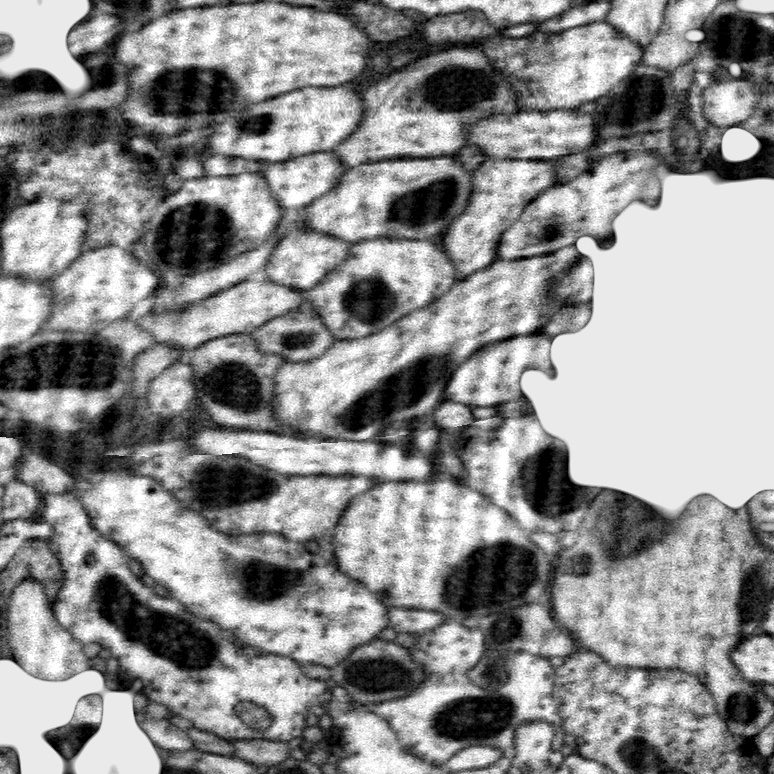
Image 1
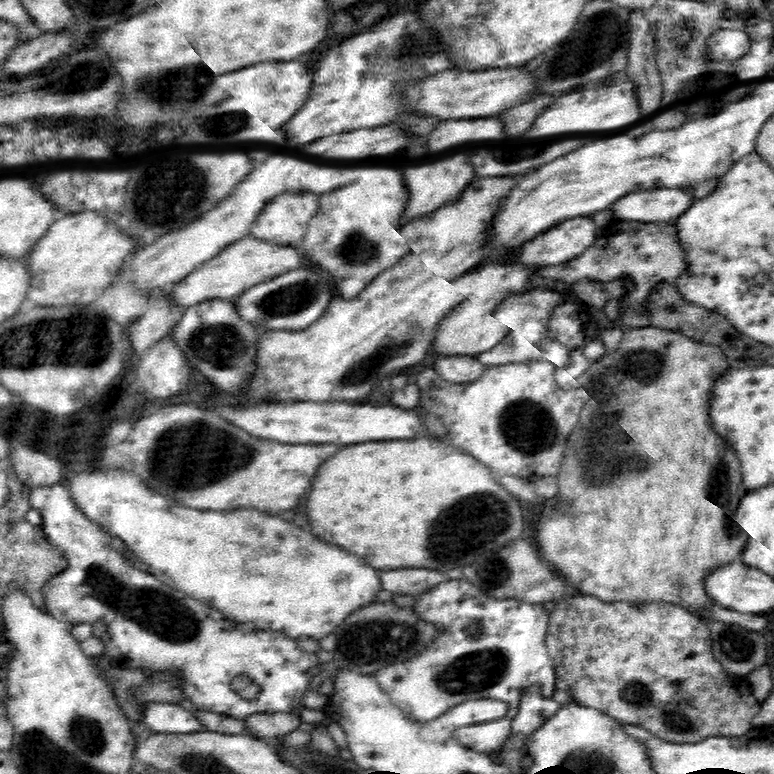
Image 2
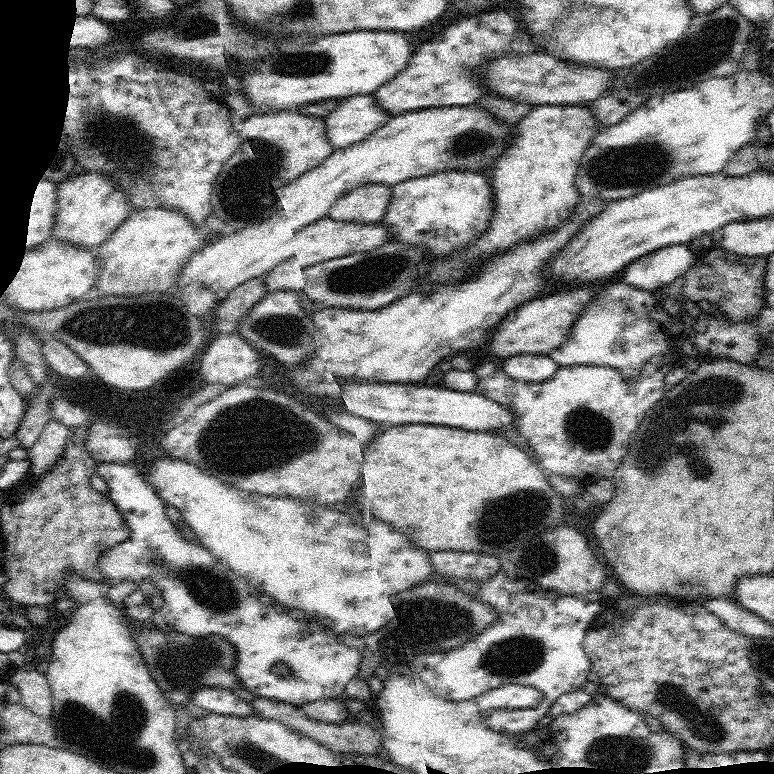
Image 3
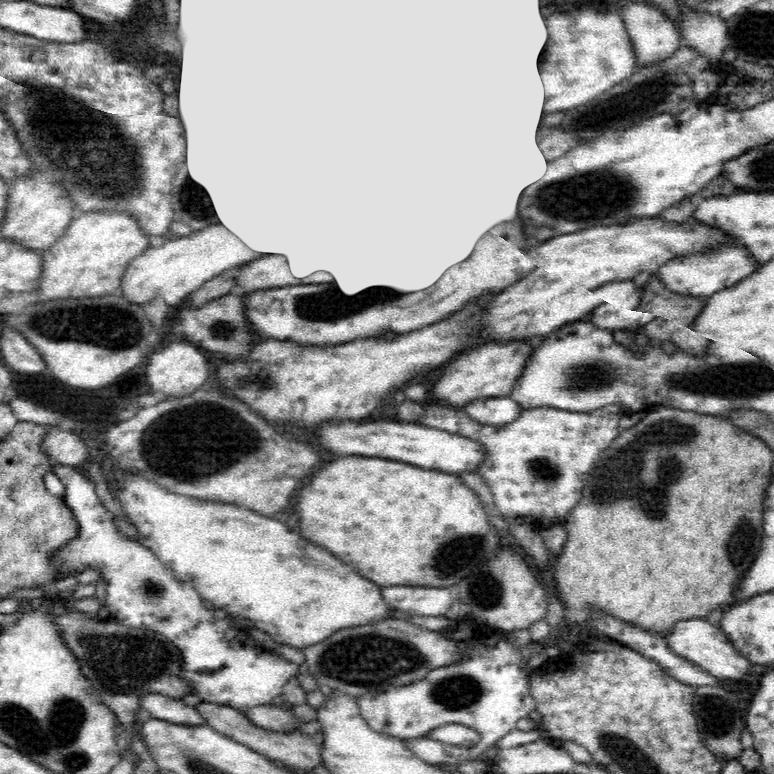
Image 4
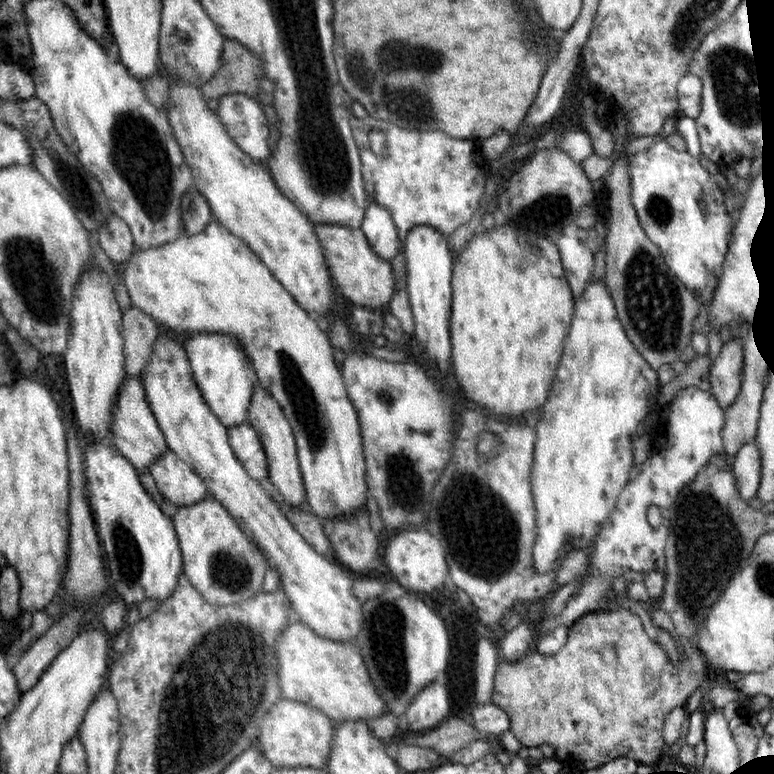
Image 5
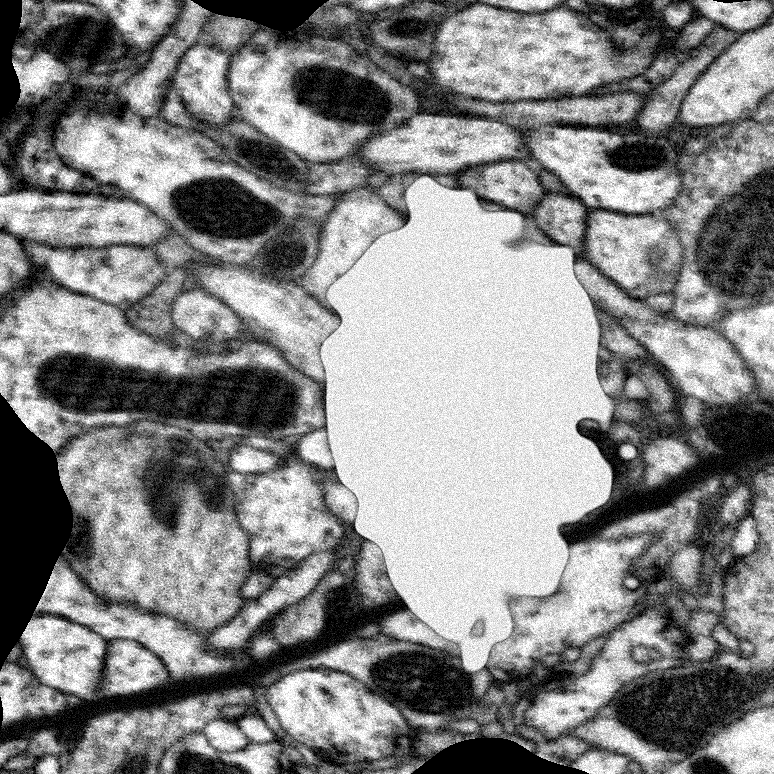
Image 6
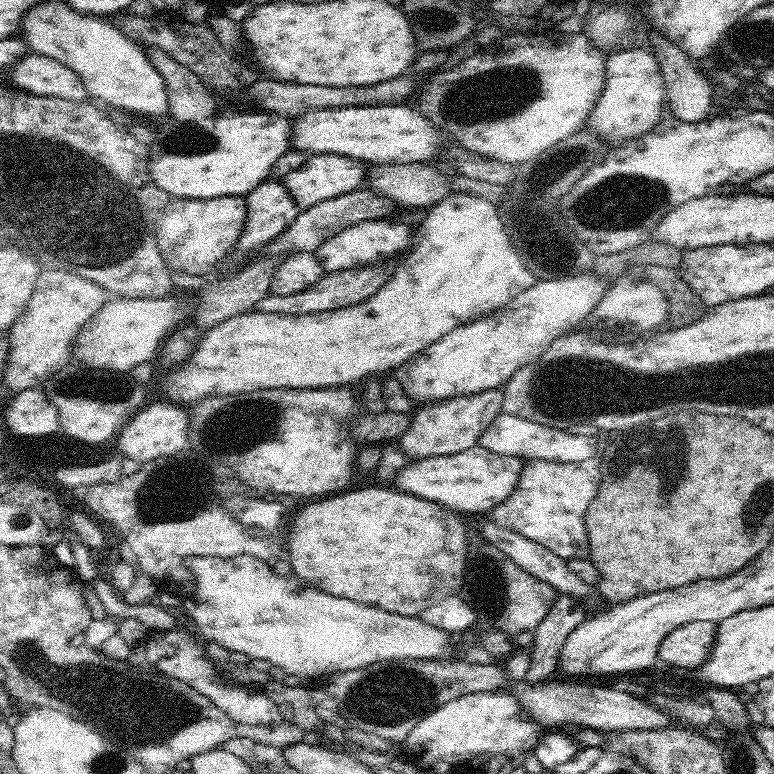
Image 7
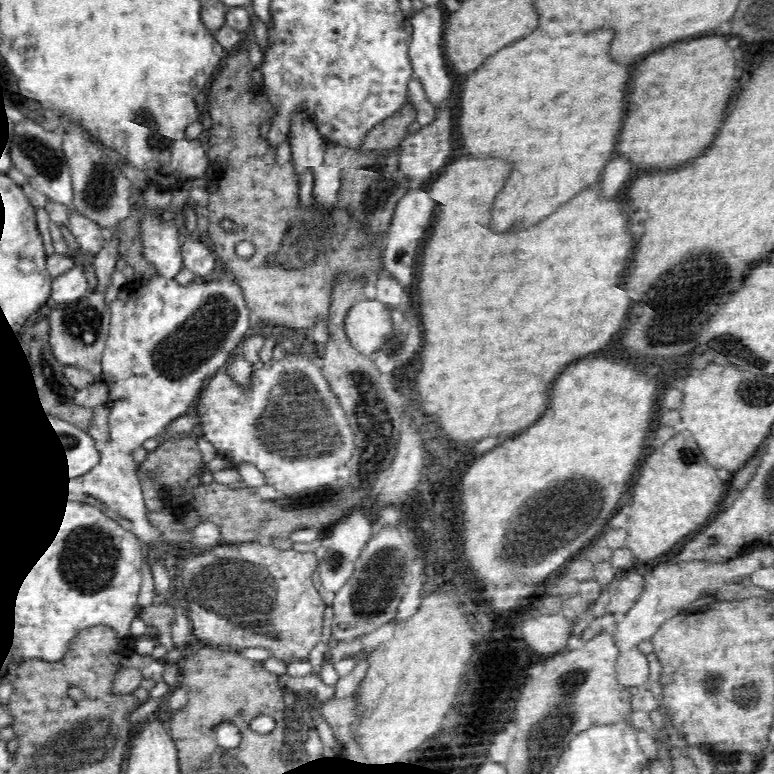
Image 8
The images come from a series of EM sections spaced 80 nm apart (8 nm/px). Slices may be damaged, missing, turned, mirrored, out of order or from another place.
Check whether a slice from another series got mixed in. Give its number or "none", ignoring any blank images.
8

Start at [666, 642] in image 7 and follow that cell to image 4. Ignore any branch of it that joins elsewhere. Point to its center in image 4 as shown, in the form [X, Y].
[704, 643]

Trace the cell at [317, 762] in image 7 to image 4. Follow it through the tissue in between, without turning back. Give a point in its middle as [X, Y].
[270, 718]

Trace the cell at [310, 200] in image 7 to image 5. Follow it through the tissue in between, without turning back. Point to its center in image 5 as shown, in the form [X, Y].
[135, 430]

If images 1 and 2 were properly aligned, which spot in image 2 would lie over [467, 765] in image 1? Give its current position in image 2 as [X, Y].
[464, 722]

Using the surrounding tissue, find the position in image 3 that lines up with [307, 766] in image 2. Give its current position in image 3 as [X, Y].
[340, 755]

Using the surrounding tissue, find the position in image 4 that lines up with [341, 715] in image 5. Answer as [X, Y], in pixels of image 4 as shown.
[38, 268]

